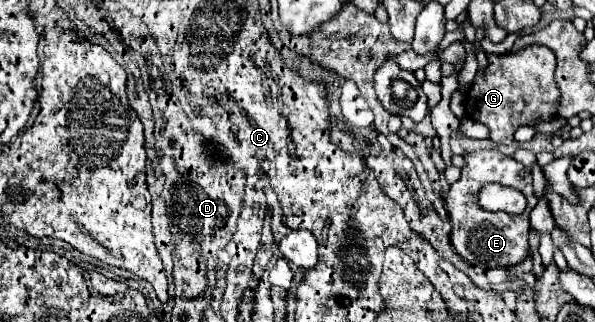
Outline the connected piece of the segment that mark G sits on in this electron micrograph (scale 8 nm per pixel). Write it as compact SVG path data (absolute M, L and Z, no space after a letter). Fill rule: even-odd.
M527 46L515 54L488 54L487 58L490 64L485 70L477 71L465 95L465 111L472 120L489 128L489 140L511 144L519 126L532 127L539 120L549 122L557 115L561 93L555 82L556 57L549 48ZM527 76L531 78L527 80Z

